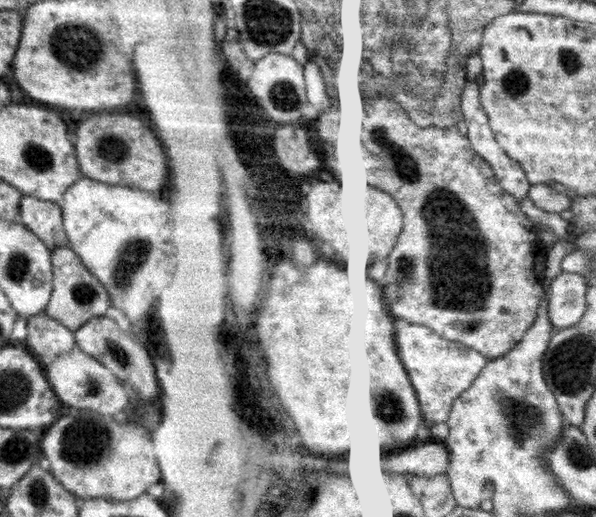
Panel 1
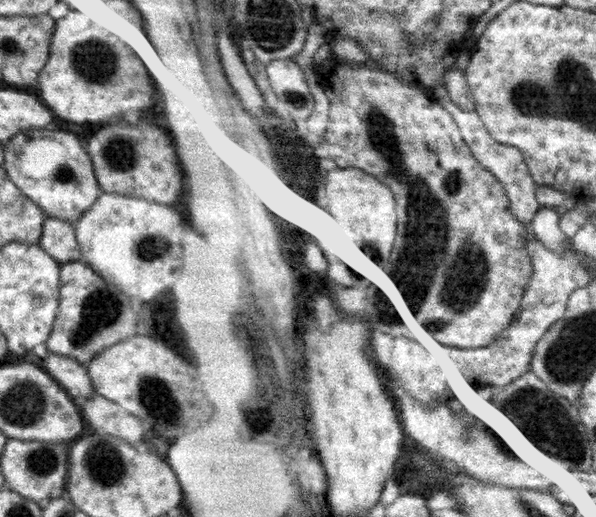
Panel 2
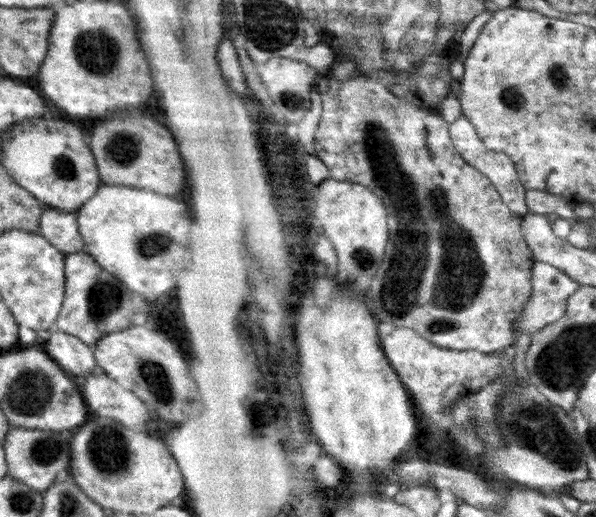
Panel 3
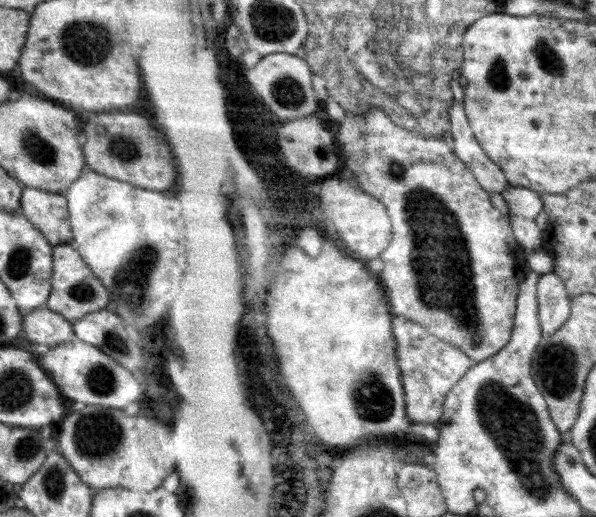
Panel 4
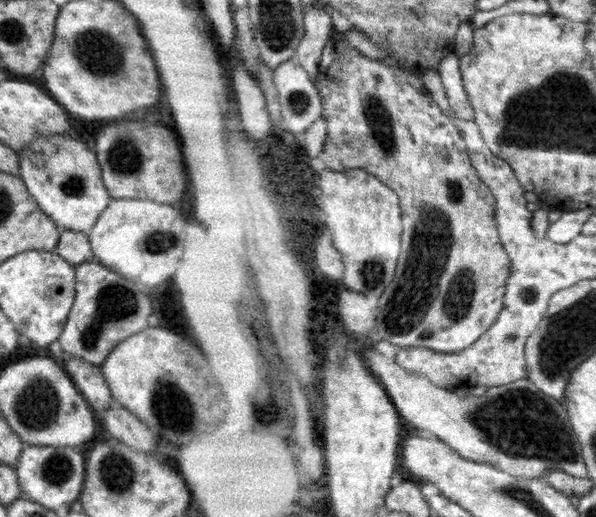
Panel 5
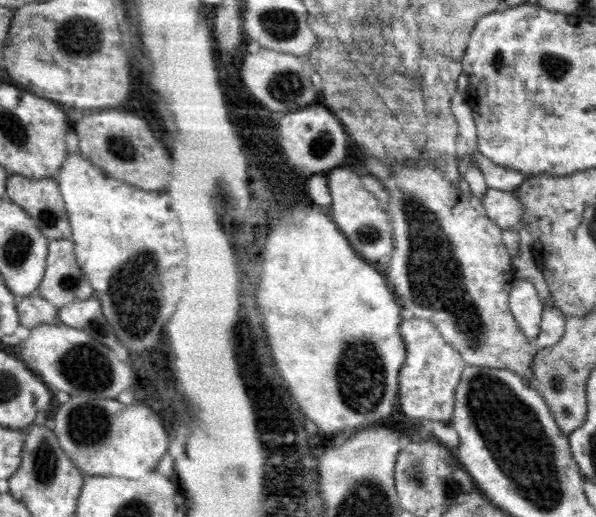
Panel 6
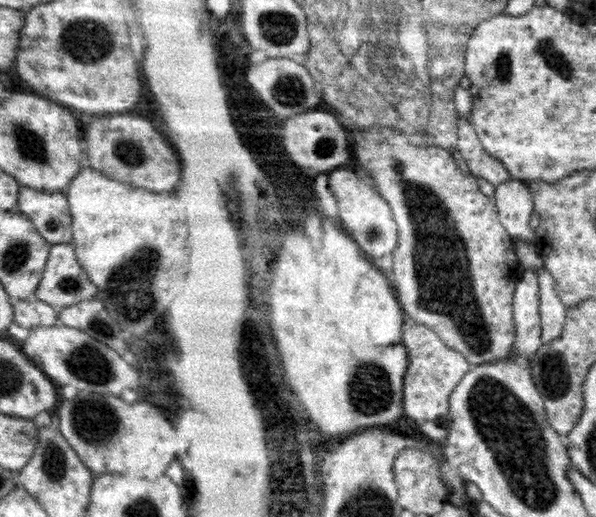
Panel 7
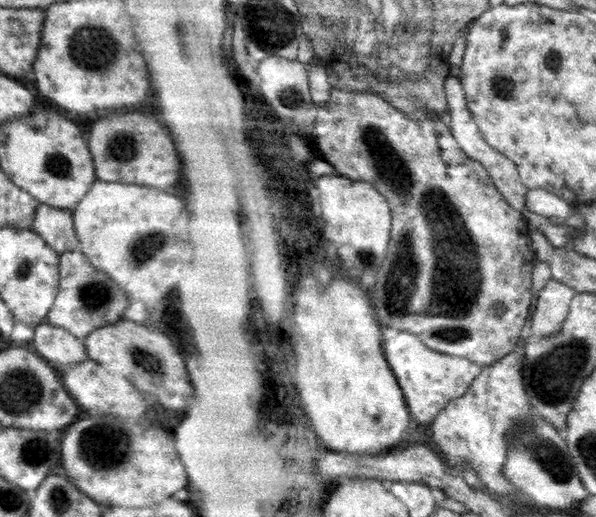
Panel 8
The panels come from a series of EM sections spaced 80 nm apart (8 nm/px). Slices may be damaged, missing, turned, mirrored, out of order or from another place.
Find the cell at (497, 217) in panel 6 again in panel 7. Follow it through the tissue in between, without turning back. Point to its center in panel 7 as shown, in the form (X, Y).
(514, 203)

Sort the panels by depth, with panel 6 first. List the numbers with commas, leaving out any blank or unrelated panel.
6, 7, 4, 1, 8, 3, 2, 5

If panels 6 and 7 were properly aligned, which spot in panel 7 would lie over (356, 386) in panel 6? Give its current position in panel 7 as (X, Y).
(360, 387)

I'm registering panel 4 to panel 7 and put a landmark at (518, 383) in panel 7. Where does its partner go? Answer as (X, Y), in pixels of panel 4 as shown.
(519, 381)

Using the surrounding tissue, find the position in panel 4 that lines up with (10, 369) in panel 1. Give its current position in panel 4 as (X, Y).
(18, 368)

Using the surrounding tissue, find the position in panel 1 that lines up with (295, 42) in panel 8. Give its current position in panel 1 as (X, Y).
(292, 39)

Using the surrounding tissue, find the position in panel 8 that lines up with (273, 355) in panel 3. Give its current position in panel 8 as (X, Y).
(280, 354)

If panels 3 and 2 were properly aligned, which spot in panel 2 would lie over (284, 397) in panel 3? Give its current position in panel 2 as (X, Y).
(279, 401)

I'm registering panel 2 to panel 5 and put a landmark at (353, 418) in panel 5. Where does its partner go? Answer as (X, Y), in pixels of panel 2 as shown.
(350, 426)

